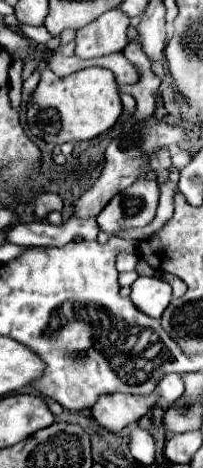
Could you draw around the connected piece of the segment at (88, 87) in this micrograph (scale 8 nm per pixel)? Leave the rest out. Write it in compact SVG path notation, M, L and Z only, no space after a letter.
M43 64L41 82L37 84L27 106L27 126L33 136L53 146L65 142L83 142L107 132L121 116L121 110L123 106L115 76L109 70L85 68L71 76L59 78Z

